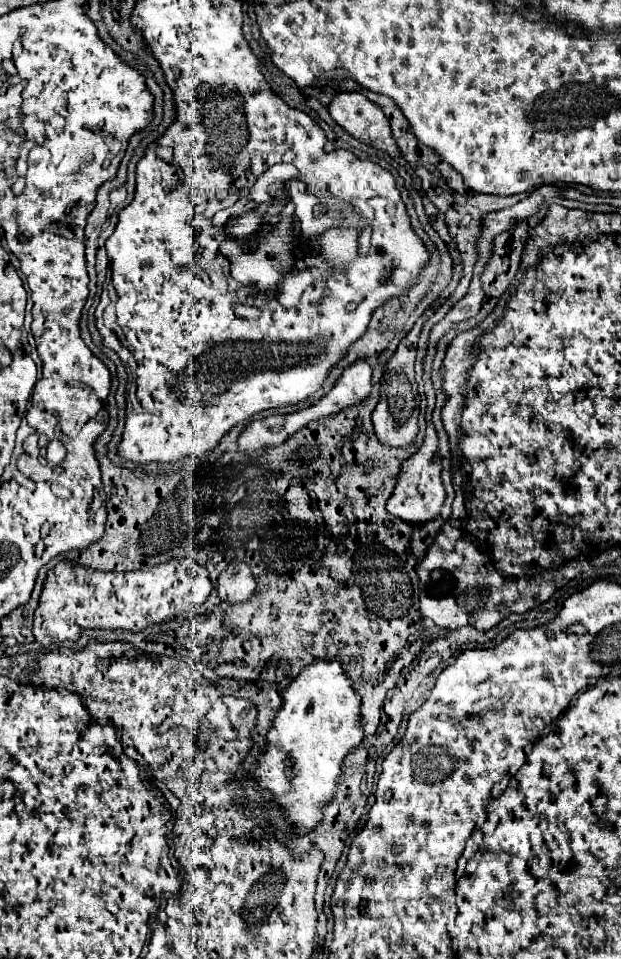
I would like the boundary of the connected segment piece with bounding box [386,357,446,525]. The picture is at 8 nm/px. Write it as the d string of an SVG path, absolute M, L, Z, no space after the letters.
M424 357L424 393L426 393L426 401L428 401L428 407L426 407L426 437L424 437L424 443L408 457L402 461L400 465L400 473L398 473L398 481L396 481L396 487L386 503L386 509L402 519L402 521L408 521L408 523L426 523L430 519L434 519L438 513L440 513L440 507L444 503L444 487L442 487L442 479L440 479L440 461L438 461L438 437L436 437L436 431L434 431L434 425L430 423L430 417L432 417L432 411L434 411L434 389L432 389L432 381L430 381L430 367L432 367L432 361L428 361L428 357Z

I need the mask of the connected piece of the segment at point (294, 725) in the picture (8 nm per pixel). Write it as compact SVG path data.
M320 659L302 669L282 691L282 705L266 733L266 751L248 777L258 789L268 789L274 795L274 803L288 813L294 837L302 837L322 823L322 809L332 801L342 761L362 741L360 695L338 661Z

